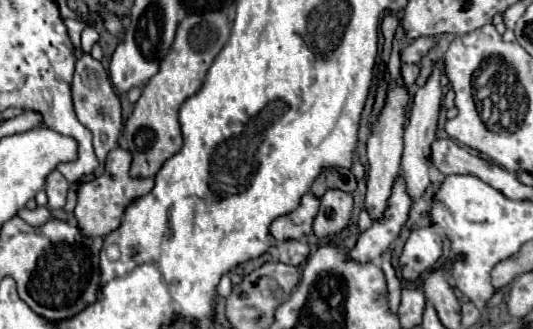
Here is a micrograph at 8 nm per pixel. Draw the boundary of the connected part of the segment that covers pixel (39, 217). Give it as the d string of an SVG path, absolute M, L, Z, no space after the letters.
M23 207L17 215L19 215L23 221L27 221L29 225L33 225L33 227L39 227L39 225L43 225L45 221L51 219L51 213L49 213L47 207L35 207L35 209Z

